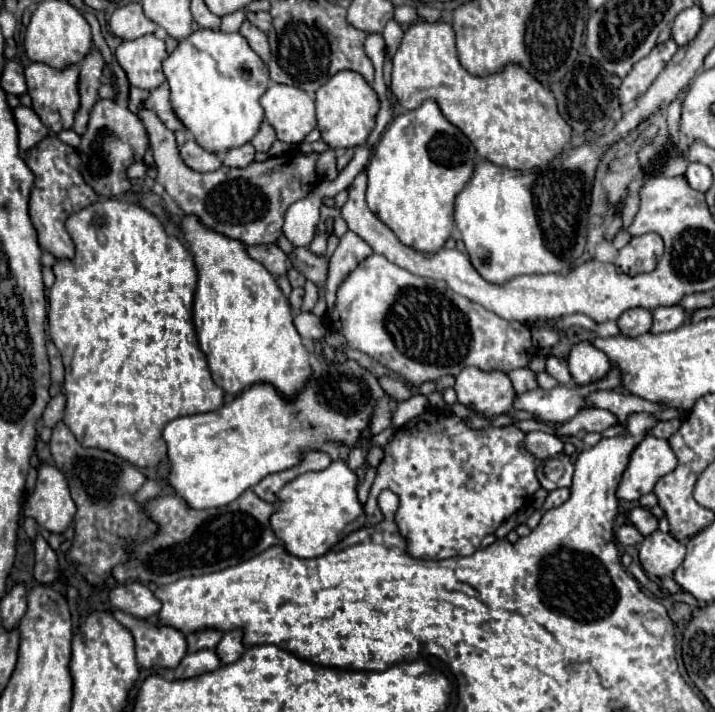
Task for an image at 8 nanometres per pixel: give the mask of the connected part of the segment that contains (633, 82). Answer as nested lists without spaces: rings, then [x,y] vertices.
[[[668,39],[660,47],[654,47],[648,57],[640,59],[632,67],[632,73],[628,73],[628,77],[624,77],[624,81],[618,89],[620,105],[628,105],[634,99],[638,99],[640,95],[644,95],[646,89],[652,85],[652,81],[658,77],[658,73],[674,57],[676,51],[678,51],[678,45],[674,43],[674,39]]]

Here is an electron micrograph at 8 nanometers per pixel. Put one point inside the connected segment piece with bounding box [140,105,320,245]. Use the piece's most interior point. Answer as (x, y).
(248, 204)

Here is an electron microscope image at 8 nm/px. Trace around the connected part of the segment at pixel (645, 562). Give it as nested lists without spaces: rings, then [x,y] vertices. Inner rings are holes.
[[[654,531],[640,545],[640,563],[648,575],[672,577],[682,565],[686,545],[670,537],[668,533]]]

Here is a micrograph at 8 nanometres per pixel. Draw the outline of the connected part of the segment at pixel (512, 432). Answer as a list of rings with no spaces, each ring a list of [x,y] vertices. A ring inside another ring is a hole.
[[[426,409],[418,421],[408,421],[400,427],[394,439],[384,447],[384,459],[378,465],[376,481],[366,501],[368,523],[382,521],[378,507],[378,495],[384,489],[392,489],[400,497],[400,507],[394,515],[400,535],[406,539],[406,551],[416,559],[448,559],[456,555],[472,555],[480,541],[494,533],[508,517],[528,507],[534,493],[540,489],[536,469],[540,461],[520,449],[524,433],[516,427],[492,427],[474,431],[456,415],[444,415],[436,409]]]

